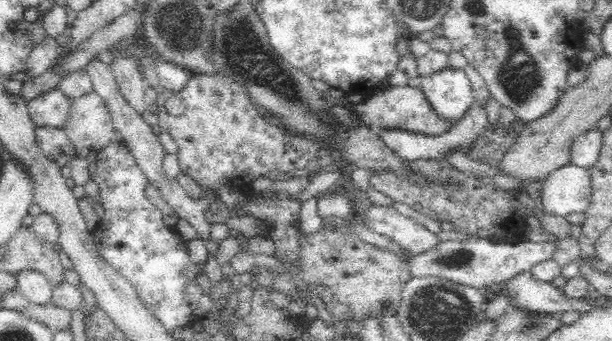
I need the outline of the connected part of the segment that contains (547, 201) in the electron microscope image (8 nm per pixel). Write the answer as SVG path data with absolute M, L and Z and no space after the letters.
M570 163L555 169L540 189L541 211L547 215L566 217L569 213L590 210L591 186L587 169Z

